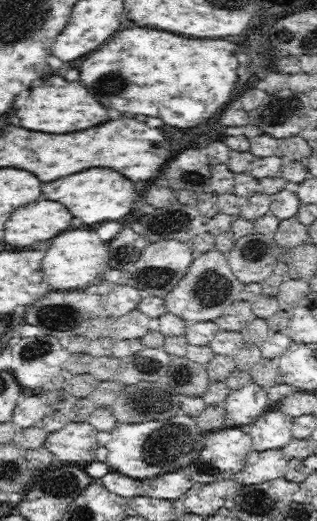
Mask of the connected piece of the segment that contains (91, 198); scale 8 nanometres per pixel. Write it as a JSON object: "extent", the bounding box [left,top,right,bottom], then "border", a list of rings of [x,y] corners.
{"extent":[42,168,136,224],"border":[[[90,168],[86,172],[42,184],[42,196],[46,200],[56,200],[64,204],[72,212],[72,216],[80,218],[84,224],[94,224],[104,220],[120,220],[130,214],[136,198],[136,188],[120,172],[114,172],[110,168]]]}

